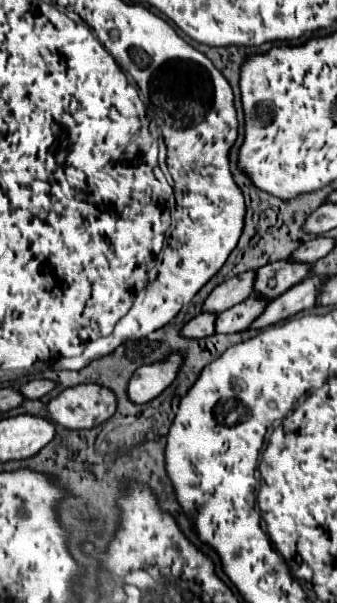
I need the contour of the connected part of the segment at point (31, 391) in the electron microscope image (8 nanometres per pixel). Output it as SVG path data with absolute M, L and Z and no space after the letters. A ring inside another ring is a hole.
M37 378L37 380L31 380L31 382L27 382L25 386L21 386L21 392L25 394L25 398L35 400L35 398L41 398L41 396L45 396L47 392L55 390L55 388L57 388L57 382L45 380L45 378Z

